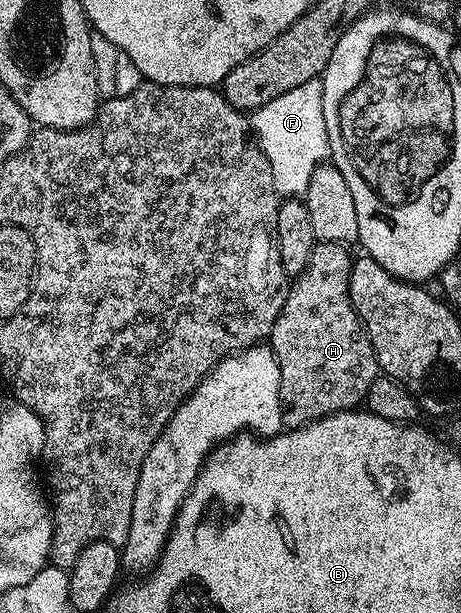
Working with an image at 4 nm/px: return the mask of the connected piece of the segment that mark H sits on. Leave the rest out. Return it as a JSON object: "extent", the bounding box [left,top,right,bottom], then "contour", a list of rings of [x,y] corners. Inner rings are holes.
{"extent":[270,241,381,427],"contour":[[[317,241],[315,248],[310,252],[310,260],[306,264],[306,268],[302,273],[295,275],[294,281],[288,286],[288,294],[284,298],[282,310],[278,312],[278,320],[274,320],[274,328],[270,335],[270,345],[274,356],[278,360],[278,368],[280,369],[280,411],[284,417],[285,427],[304,426],[307,422],[313,422],[343,410],[357,409],[367,399],[370,384],[374,384],[374,380],[381,373],[376,353],[370,344],[367,332],[364,330],[364,324],[360,321],[359,316],[356,315],[356,309],[353,308],[350,300],[350,272],[352,271],[354,258],[353,255],[348,255],[348,250],[347,245],[338,242]]]}

